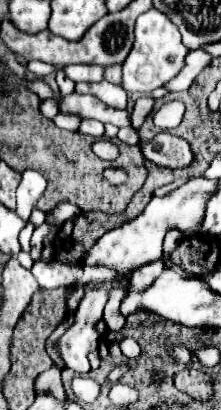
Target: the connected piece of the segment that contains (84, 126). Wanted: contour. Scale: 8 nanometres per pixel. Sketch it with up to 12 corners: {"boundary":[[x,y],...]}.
{"boundary":[[84,119],[78,129],[82,135],[104,137],[104,125],[94,119]]}

